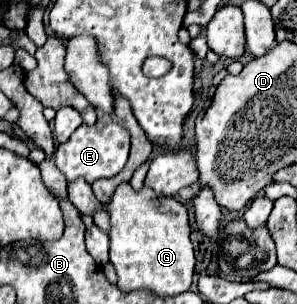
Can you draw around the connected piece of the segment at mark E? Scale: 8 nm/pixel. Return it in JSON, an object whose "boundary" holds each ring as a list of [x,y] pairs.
{"boundary":[[[101,115],[93,127],[81,125],[67,143],[61,143],[53,155],[57,169],[71,183],[77,177],[83,177],[87,183],[93,183],[101,177],[115,177],[127,163],[129,157],[129,135],[113,115]]]}

